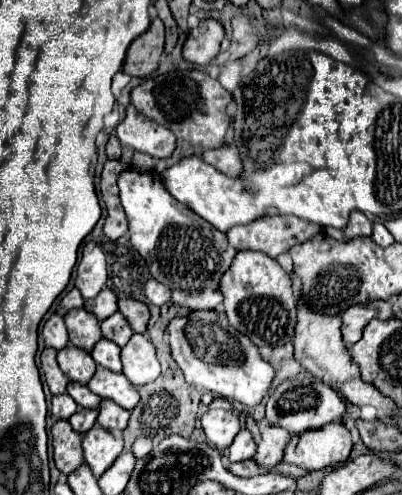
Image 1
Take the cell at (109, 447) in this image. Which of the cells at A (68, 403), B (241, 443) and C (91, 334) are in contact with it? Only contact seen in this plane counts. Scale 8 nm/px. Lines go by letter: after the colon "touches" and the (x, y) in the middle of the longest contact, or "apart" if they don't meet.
A: apart
B: apart
C: apart

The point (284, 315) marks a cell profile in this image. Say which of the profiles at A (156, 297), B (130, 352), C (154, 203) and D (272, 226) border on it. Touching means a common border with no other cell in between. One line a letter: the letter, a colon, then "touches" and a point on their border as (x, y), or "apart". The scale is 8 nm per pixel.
A: apart
B: apart
C: touches (221, 279)
D: touches (258, 251)

